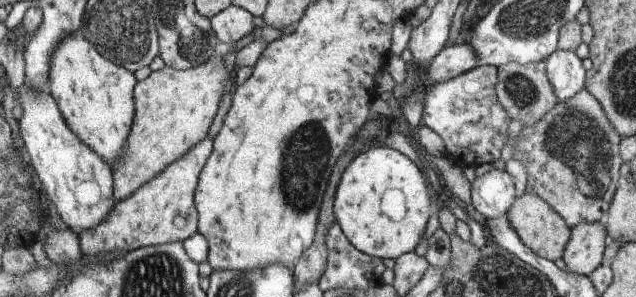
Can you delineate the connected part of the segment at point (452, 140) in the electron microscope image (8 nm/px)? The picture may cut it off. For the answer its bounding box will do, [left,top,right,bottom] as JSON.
[421,65,512,169]

